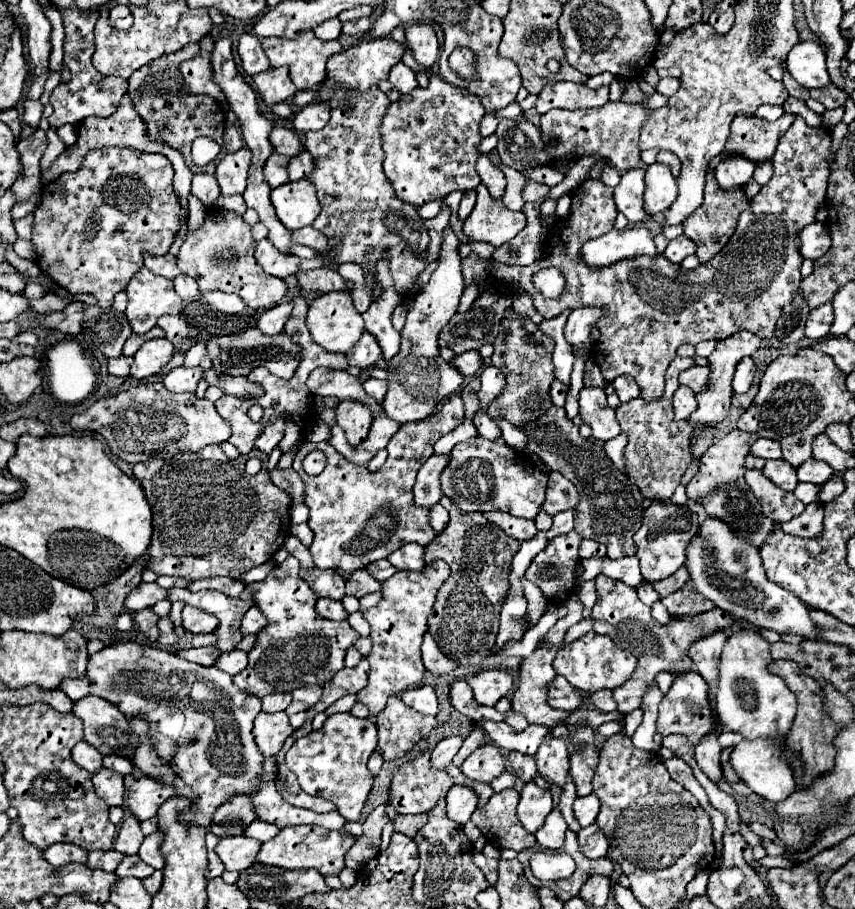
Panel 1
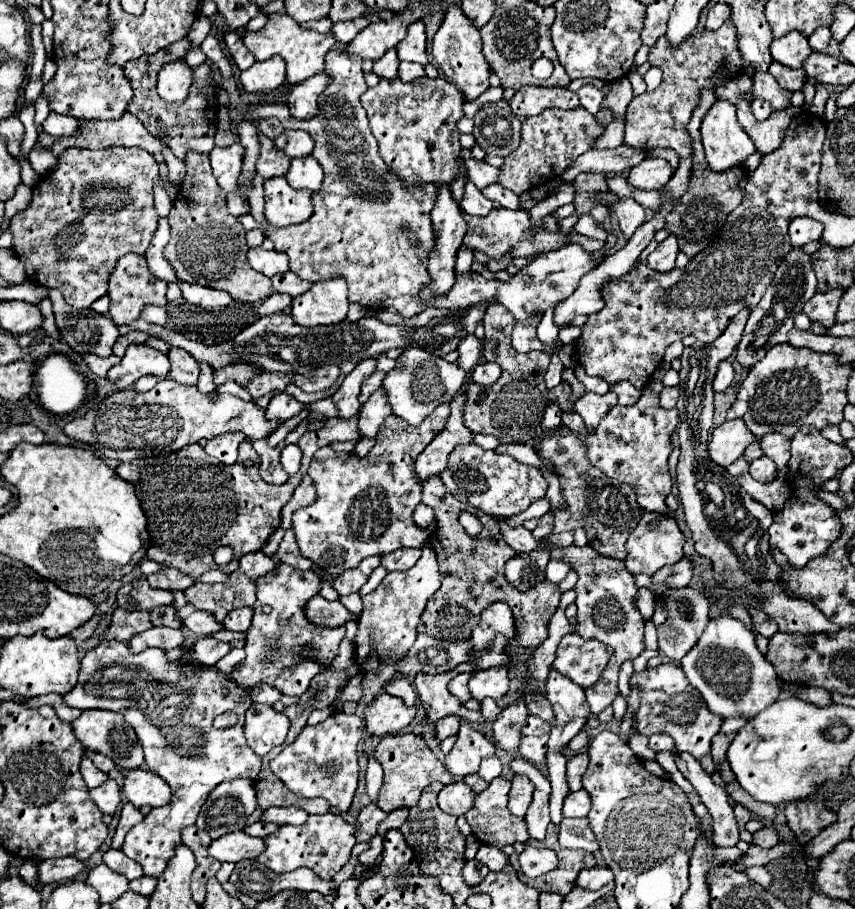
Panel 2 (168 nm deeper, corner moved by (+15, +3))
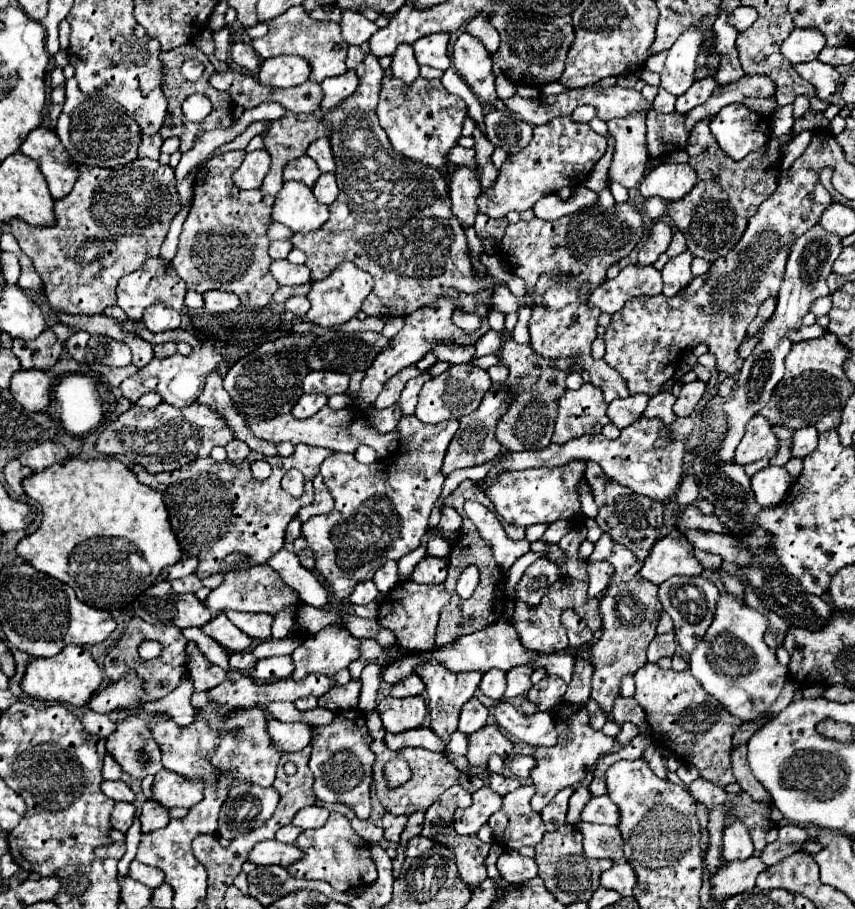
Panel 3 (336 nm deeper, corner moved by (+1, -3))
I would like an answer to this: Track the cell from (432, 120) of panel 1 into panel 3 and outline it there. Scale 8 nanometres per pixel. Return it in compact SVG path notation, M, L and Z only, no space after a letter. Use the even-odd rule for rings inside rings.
M418 76L412 84L406 84L398 78L382 78L380 104L376 108L380 126L386 130L394 150L414 162L446 170L446 154L452 146L456 146L456 140L460 138L466 112L466 102L460 96L450 94L440 80L426 80Z

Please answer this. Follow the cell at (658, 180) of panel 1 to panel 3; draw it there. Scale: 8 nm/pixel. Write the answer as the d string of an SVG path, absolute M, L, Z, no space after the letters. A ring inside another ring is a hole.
M660 164L652 168L642 184L640 194L650 198L658 196L662 200L674 202L686 196L696 184L696 170L690 164Z

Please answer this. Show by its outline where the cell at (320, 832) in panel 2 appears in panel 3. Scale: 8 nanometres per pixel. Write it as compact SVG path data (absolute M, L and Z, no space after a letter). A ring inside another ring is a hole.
M332 812L328 822L322 828L304 830L296 840L296 846L304 852L304 858L300 862L294 862L292 866L288 866L288 872L294 878L324 880L334 890L340 890L340 892L346 892L346 890L358 888L358 886L368 886L378 878L376 864L370 858L368 842L362 840L352 830L348 818L338 812Z

